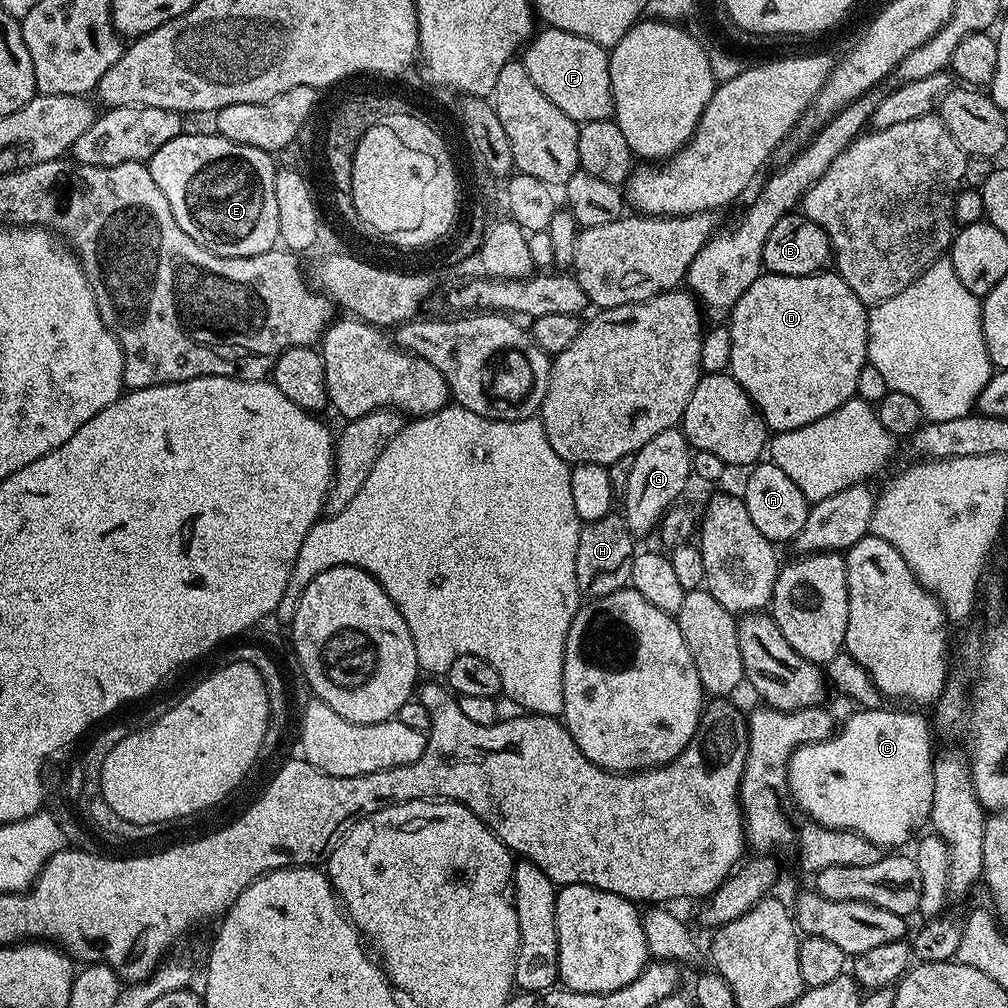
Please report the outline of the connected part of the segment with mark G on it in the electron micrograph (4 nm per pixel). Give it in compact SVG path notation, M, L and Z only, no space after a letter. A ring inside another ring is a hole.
M679 427L667 428L662 430L662 434L654 434L654 438L650 438L650 442L646 442L646 446L634 454L634 470L630 470L626 490L622 493L622 515L633 537L640 538L651 528L653 531L664 519L668 509L679 501L676 499L683 494L688 480L693 479L693 455L693 449Z

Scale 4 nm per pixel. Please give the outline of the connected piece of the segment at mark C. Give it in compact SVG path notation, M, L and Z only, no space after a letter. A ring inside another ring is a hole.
M887 706L856 710L845 724L843 721L839 725L835 734L792 753L786 788L792 791L797 806L808 815L805 817L809 821L823 828L856 832L884 850L895 849L892 848L895 844L904 844L908 839L911 841L921 831L919 828L929 823L934 806L933 729L929 717L927 720L916 713L919 711L908 711L912 712L891 712Z

